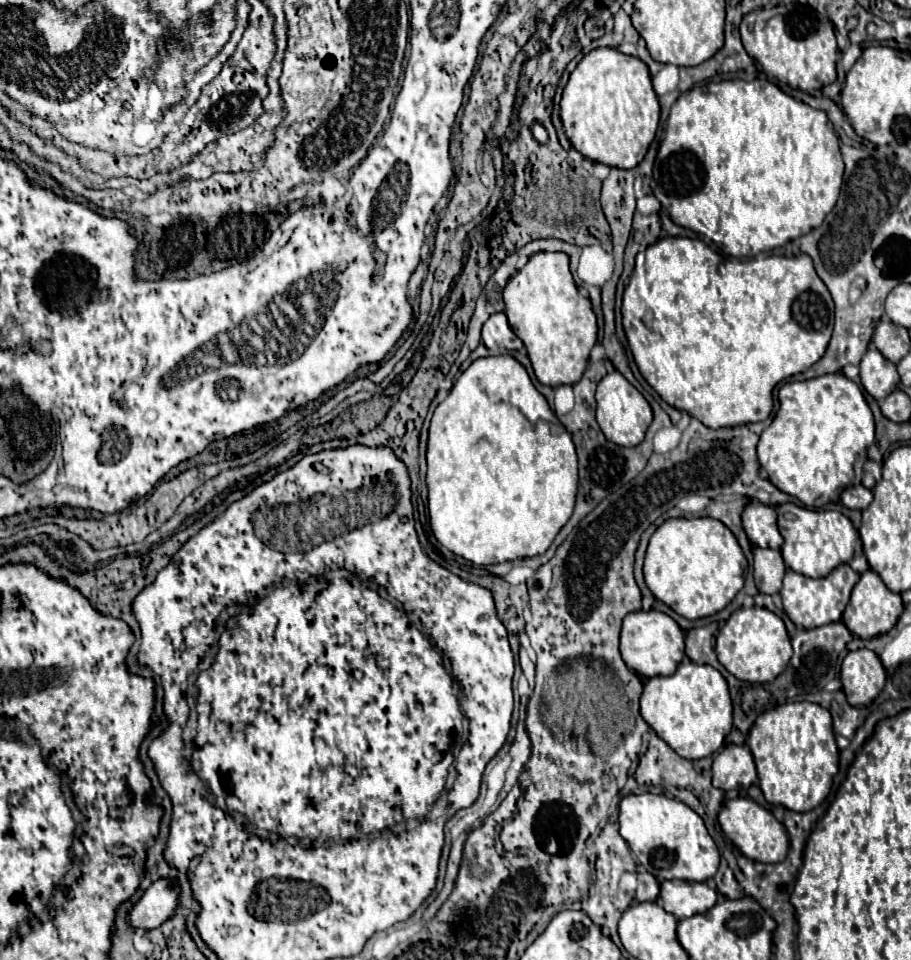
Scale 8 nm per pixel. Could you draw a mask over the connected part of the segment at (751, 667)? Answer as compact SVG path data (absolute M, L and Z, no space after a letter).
M764 607L736 609L716 637L718 661L740 681L770 683L792 659L792 645L784 621Z

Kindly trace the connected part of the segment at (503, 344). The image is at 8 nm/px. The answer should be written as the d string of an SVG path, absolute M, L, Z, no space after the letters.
M494 313L482 327L482 341L488 349L522 349L520 337L512 331L504 313Z

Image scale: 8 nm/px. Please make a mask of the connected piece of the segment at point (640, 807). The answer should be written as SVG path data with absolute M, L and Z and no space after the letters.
M628 795L620 803L620 835L626 839L638 861L660 883L666 879L706 881L714 877L720 853L708 835L704 821L682 801L666 795Z

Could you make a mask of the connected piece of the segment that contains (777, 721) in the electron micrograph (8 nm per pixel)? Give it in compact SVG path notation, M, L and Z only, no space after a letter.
M798 701L798 703L786 703L780 707L774 707L770 711L764 711L754 721L750 735L748 735L748 747L754 755L754 763L758 769L760 789L764 793L764 799L772 805L782 805L790 811L806 813L818 807L830 793L832 779L838 773L838 747L834 739L832 729L832 717L830 711L810 703L810 701Z

